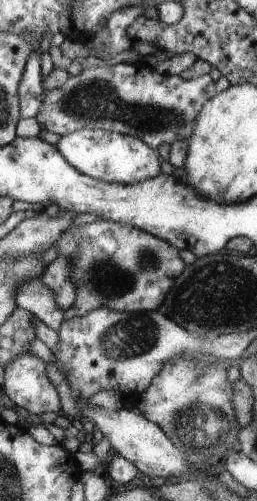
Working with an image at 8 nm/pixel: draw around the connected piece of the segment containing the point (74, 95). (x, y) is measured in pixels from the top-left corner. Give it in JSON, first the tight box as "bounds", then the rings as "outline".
{"bounds":[35,62,218,150],"outline":[[[120,62],[106,67],[90,67],[79,75],[70,76],[62,87],[46,91],[43,106],[35,117],[44,130],[62,137],[84,128],[106,130],[137,137],[157,150],[162,143],[171,145],[174,141],[188,141],[192,137],[200,109],[218,93],[214,85],[215,81],[209,74],[184,80],[180,76],[160,74],[143,63]]]}

